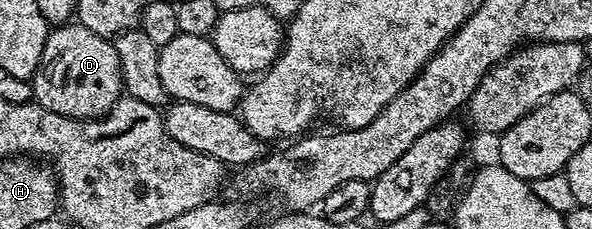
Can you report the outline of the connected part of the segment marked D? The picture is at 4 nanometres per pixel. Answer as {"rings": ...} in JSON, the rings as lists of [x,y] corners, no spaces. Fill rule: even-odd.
{"rings":[[[68,23],[52,28],[41,51],[41,63],[35,76],[30,78],[34,104],[45,107],[57,115],[66,117],[104,117],[119,101],[124,92],[121,63],[117,59],[114,44],[108,38],[89,31],[84,25]]]}

